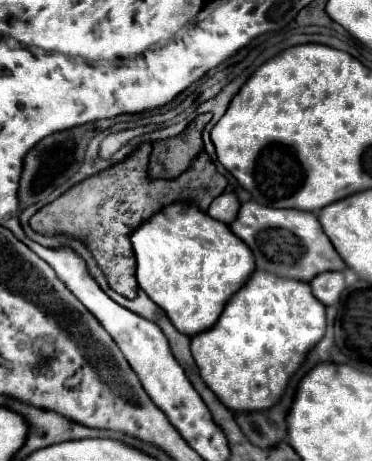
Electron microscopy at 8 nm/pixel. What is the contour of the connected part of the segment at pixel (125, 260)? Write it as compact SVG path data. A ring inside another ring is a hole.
M150 143L138 145L128 159L92 175L84 181L76 183L68 191L64 191L58 199L38 209L38 213L30 219L34 231L44 235L58 235L58 233L72 233L76 239L84 241L84 245L92 251L94 259L98 261L100 269L104 271L110 287L134 299L138 291L136 283L136 257L130 245L130 233L146 221L150 215L160 211L164 205L172 201L192 201L202 211L210 207L210 203L224 191L226 177L216 171L210 155L202 151L188 171L184 171L178 179L148 179L148 155Z

